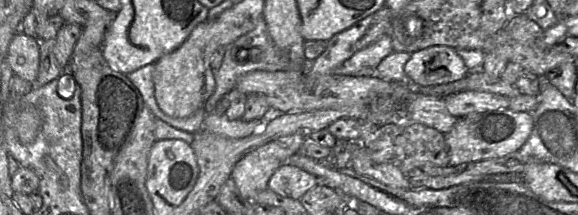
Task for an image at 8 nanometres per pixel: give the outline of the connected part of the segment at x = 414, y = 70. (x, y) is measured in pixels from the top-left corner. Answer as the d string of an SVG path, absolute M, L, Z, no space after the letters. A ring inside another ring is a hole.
M436 45L411 53L404 73L414 83L426 87L461 80L469 75L470 70L457 49Z

